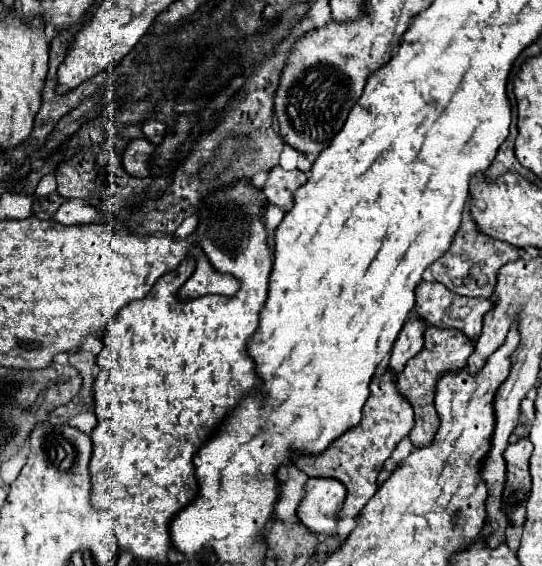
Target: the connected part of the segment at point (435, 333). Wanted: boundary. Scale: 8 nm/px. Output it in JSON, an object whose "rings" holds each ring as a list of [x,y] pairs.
{"rings":[[[427,328],[425,332],[425,346],[419,354],[415,354],[403,368],[403,372],[399,372],[399,380],[397,380],[397,388],[399,392],[403,392],[407,396],[407,400],[411,402],[413,410],[415,410],[415,426],[409,432],[409,440],[415,448],[423,448],[427,444],[433,442],[437,428],[439,428],[439,416],[437,410],[433,406],[433,398],[435,398],[435,390],[437,390],[437,382],[439,376],[447,374],[447,372],[459,372],[465,368],[467,358],[473,352],[473,342],[459,330],[455,328]]]}

